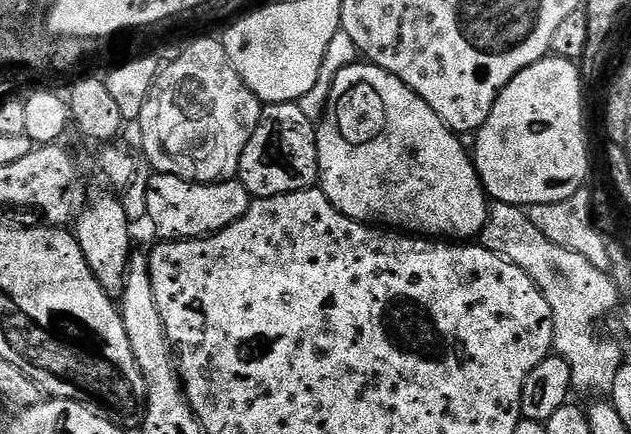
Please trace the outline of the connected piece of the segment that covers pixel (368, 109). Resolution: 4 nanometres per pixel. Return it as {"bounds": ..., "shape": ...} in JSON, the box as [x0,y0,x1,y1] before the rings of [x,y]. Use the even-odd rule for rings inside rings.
{"bounds":[317,63,489,239],"shape":[[[356,63],[345,67],[341,75],[337,75],[337,83],[333,83],[331,98],[327,104],[327,113],[317,125],[317,155],[319,156],[319,185],[323,194],[339,208],[346,217],[364,223],[382,223],[395,231],[406,231],[411,235],[422,235],[428,239],[475,239],[480,236],[486,226],[489,210],[489,198],[479,180],[479,172],[475,170],[472,154],[459,141],[455,130],[450,129],[444,121],[401,79],[397,79],[389,71],[370,63]]]}

